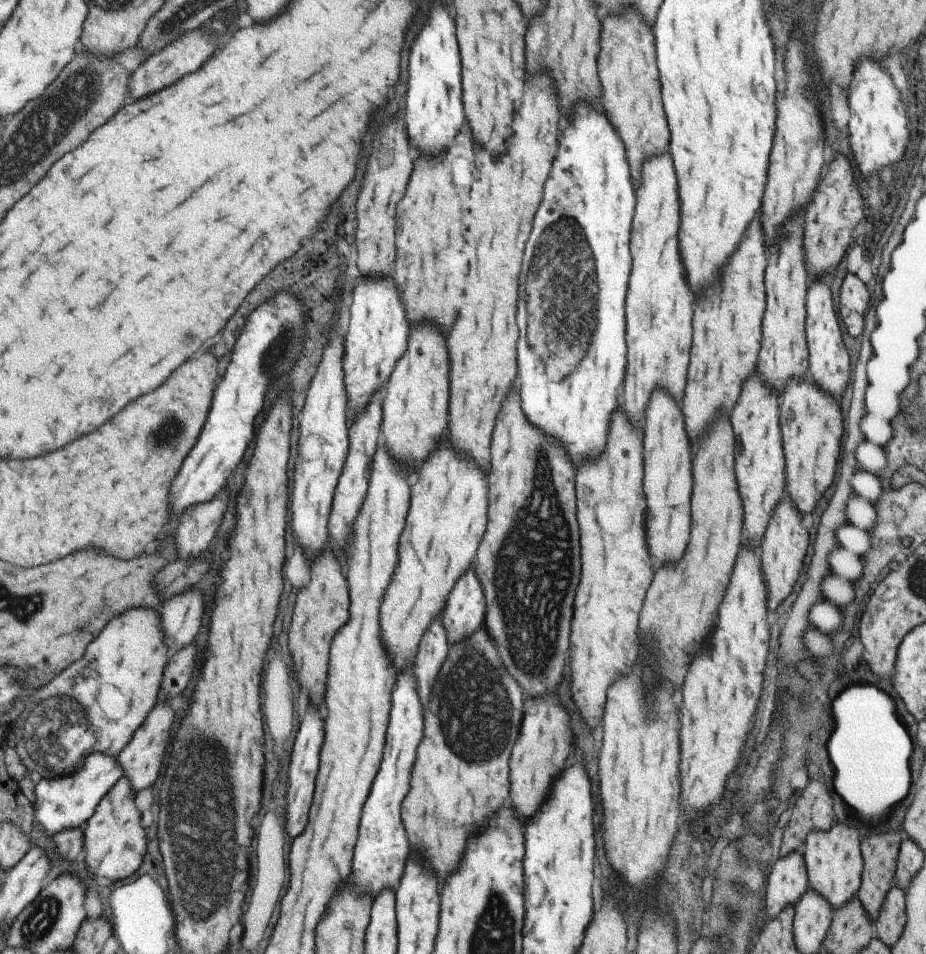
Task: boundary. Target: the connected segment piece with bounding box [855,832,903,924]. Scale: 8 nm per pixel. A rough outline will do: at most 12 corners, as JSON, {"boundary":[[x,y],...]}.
{"boundary":[[891,832],[860,842],[855,896],[873,924],[888,890],[901,840]]}

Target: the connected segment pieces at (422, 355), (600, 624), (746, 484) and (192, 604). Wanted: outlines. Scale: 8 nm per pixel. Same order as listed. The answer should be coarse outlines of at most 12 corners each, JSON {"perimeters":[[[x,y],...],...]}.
{"perimeters":[[[412,326],[383,388],[380,442],[407,466],[445,430],[443,336]],[[621,404],[574,476],[569,692],[589,730],[653,578],[642,433]],[[742,384],[729,420],[743,536],[757,546],[784,492],[778,399]],[[193,588],[158,610],[164,641],[173,650],[193,640],[205,604]]]}

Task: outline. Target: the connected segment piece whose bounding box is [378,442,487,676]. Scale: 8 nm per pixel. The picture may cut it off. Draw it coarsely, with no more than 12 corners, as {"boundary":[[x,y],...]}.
{"boundary":[[441,442],[379,607],[396,676],[472,566],[485,474]]}

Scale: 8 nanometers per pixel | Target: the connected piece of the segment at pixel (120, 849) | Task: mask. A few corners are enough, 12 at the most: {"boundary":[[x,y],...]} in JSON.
{"boundary":[[128,778],[83,824],[85,863],[98,882],[124,880],[145,852]]}

